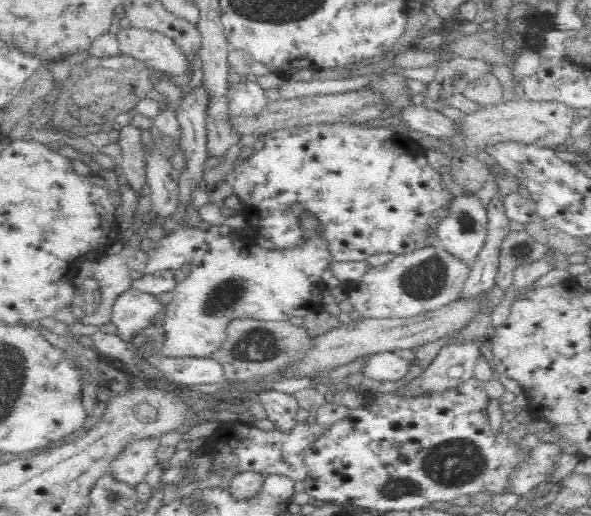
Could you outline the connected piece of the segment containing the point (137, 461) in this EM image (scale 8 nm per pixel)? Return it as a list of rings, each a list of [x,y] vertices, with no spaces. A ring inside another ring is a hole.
[[[158,436],[131,441],[111,463],[109,472],[113,478],[135,487],[144,482],[145,475],[153,466],[157,466],[155,452],[160,445]]]

